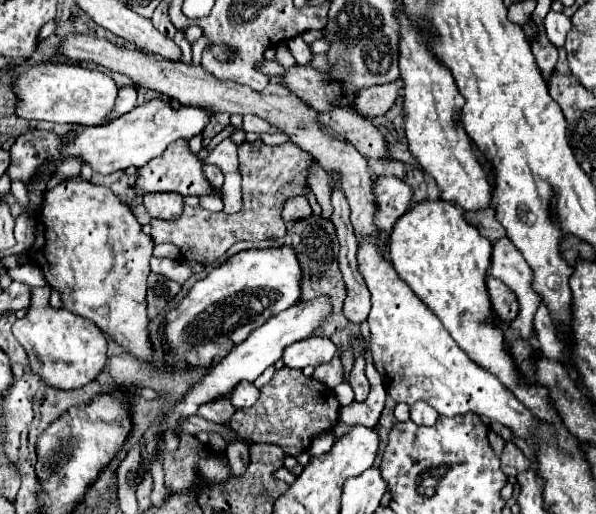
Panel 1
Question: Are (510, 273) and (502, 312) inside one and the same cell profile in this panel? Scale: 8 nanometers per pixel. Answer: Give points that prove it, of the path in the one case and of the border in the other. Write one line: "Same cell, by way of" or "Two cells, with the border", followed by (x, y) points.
Two cells, with the border (488, 273), (492, 274), (496, 279), (503, 281), (508, 286), (508, 289), (515, 293), (519, 311), (516, 318), (509, 323)

